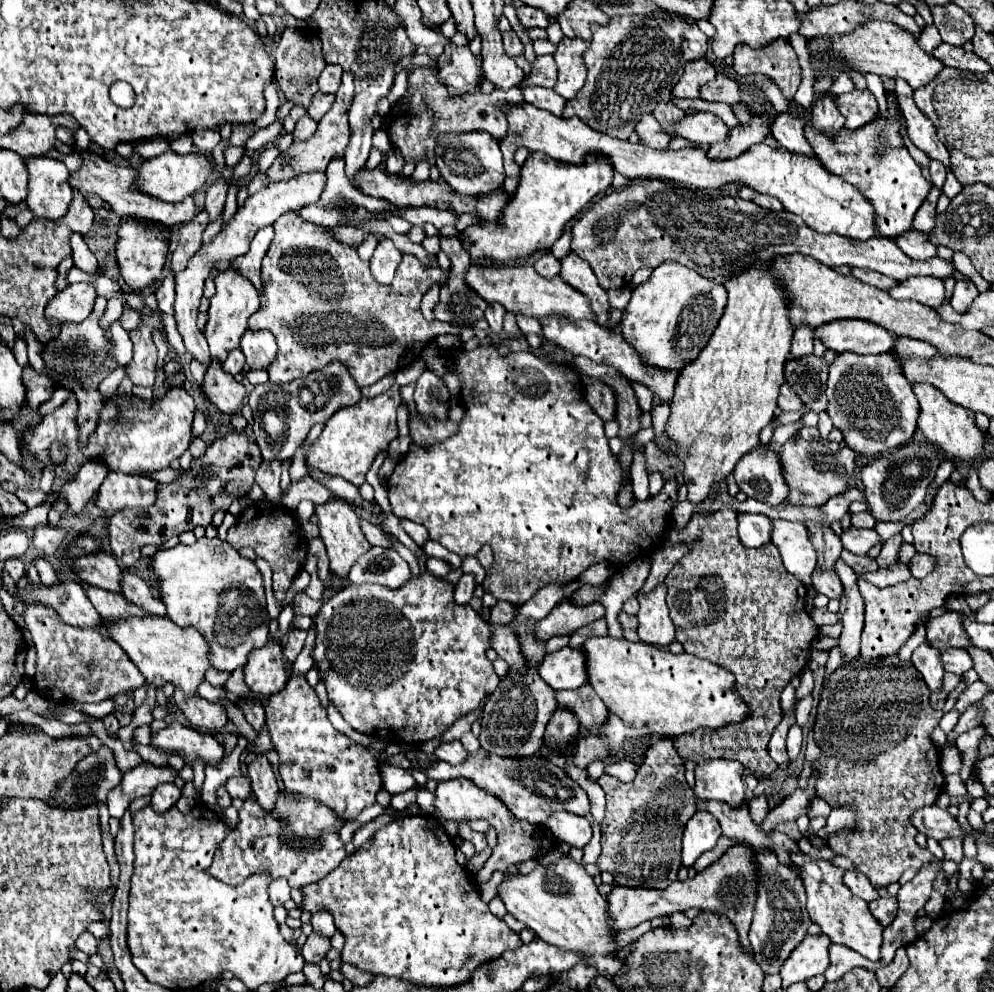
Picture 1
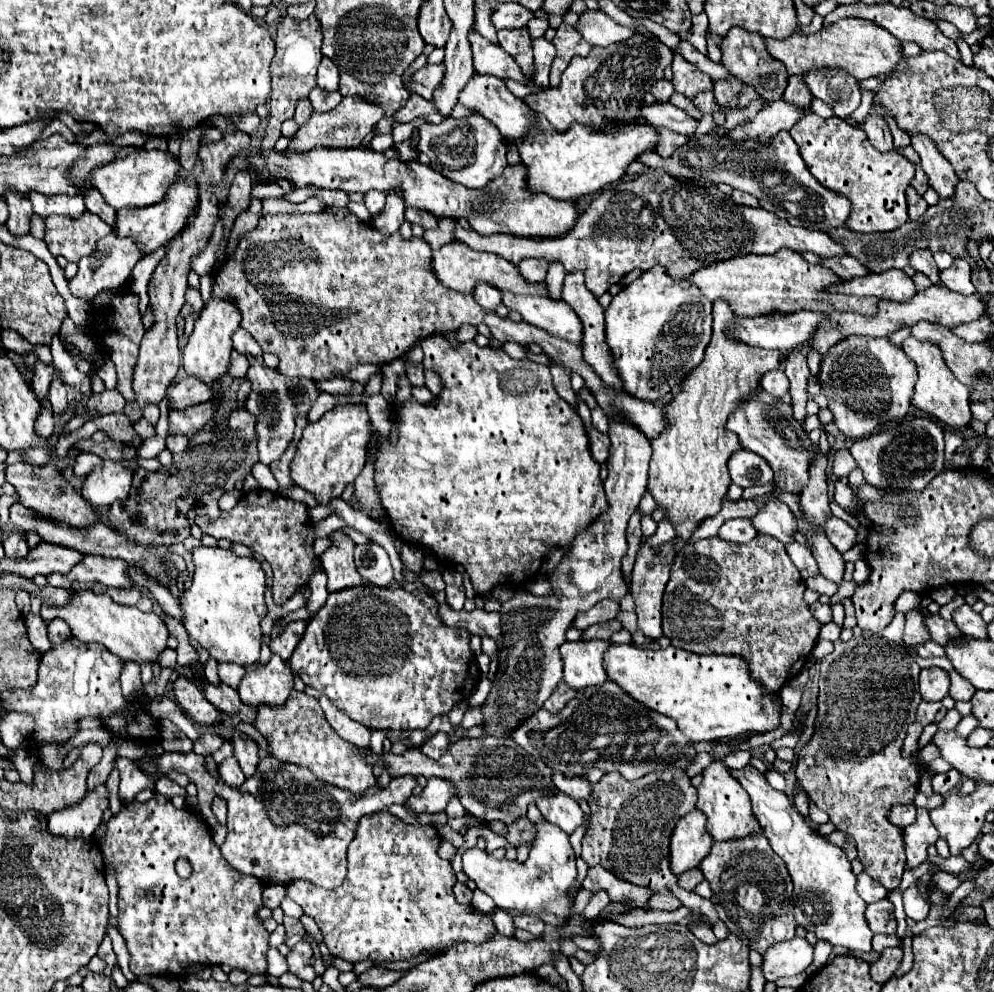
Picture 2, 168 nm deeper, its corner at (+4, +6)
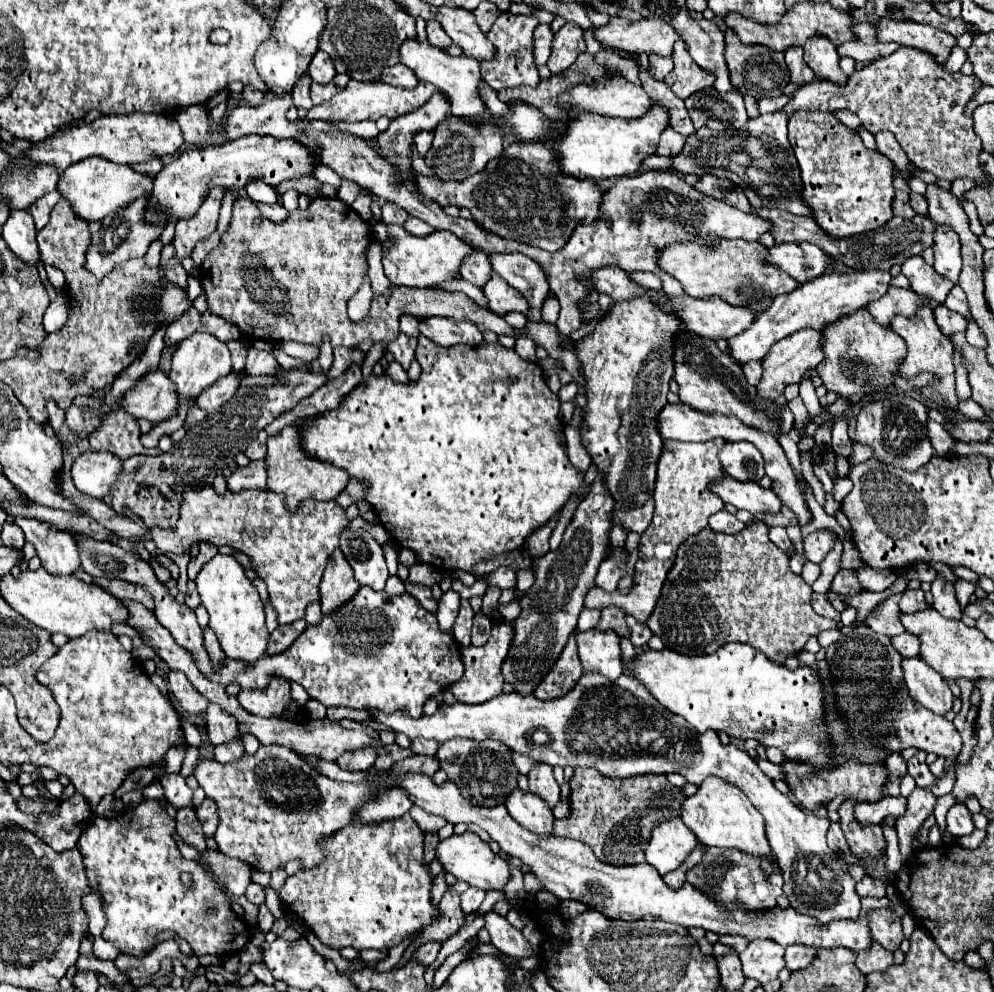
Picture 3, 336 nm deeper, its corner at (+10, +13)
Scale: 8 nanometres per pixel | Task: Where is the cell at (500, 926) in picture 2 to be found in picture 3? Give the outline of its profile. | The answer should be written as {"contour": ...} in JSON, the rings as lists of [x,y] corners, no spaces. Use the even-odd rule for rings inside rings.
{"contour":[[[488,912],[484,916],[484,920],[486,920],[484,928],[490,932],[492,944],[500,952],[504,952],[508,956],[516,956],[516,958],[534,956],[534,948],[524,938],[524,934],[520,930],[516,930],[504,916],[500,916],[496,912]]]}

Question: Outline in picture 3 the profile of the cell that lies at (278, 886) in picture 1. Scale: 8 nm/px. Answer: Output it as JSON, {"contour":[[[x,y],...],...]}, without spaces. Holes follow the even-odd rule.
{"contour":[[[252,882],[252,884],[248,886],[248,890],[246,890],[246,898],[248,898],[248,902],[252,902],[252,904],[256,904],[256,906],[262,906],[262,904],[264,904],[264,900],[266,900],[264,886],[260,886],[260,884]]]}

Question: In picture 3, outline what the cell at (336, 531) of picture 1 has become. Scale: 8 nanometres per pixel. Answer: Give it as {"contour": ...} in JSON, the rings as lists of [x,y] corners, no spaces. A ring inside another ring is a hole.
{"contour":[[[334,550],[332,558],[326,564],[322,582],[320,582],[320,602],[322,602],[322,612],[330,612],[350,600],[356,590],[358,582],[354,582],[354,574],[350,574],[350,564],[346,558],[342,558],[342,550]]]}

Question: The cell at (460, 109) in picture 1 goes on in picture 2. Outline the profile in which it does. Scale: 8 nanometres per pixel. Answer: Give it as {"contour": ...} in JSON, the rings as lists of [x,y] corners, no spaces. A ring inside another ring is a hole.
{"contour":[[[544,37],[534,39],[534,65],[536,65],[536,75],[534,75],[534,83],[548,87],[548,73],[550,73],[550,65],[554,61],[554,45],[550,41],[546,41]]]}

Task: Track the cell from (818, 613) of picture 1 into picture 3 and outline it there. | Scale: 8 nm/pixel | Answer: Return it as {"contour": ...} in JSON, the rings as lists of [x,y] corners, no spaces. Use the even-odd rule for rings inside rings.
{"contour":[[[812,594],[812,608],[814,612],[818,612],[820,616],[832,618],[834,622],[840,622],[840,612],[830,604],[830,600],[826,598],[826,594]]]}

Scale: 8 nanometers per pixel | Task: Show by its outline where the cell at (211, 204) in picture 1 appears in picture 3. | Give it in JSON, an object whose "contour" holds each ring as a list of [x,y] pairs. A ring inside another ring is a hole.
{"contour":[[[190,106],[186,110],[180,110],[176,114],[176,120],[178,120],[184,140],[188,144],[202,144],[212,136],[208,112],[204,106]]]}

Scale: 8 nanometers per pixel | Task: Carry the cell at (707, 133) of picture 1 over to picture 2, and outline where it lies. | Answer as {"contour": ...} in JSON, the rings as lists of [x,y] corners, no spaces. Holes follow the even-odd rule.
{"contour":[[[642,103],[640,115],[646,119],[648,125],[668,127],[668,129],[672,129],[676,133],[684,133],[688,137],[692,137],[694,129],[698,127],[698,121],[688,117],[686,111],[674,107],[672,103],[652,103],[652,105]]]}

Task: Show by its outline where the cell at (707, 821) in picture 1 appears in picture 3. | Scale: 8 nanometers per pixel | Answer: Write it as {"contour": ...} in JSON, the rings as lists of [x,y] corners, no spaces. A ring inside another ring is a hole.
{"contour":[[[678,816],[654,828],[652,840],[646,848],[646,862],[664,876],[666,872],[676,870],[696,846],[698,838],[694,838],[694,832],[690,832]]]}

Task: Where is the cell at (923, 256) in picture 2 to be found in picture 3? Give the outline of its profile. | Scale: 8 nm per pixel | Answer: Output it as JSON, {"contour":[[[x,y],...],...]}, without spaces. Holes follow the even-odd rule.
{"contour":[[[922,256],[908,258],[902,264],[902,274],[910,280],[910,288],[914,292],[928,296],[934,304],[944,304],[948,292],[954,288],[954,284],[948,278],[936,274],[936,270],[928,266]]]}

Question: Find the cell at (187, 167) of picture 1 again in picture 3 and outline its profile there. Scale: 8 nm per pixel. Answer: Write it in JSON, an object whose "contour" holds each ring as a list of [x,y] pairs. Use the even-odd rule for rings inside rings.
{"contour":[[[86,158],[64,170],[64,174],[58,180],[58,192],[72,204],[74,212],[80,218],[92,222],[102,220],[108,214],[114,214],[122,206],[134,202],[134,198],[148,196],[152,192],[152,178],[148,174],[132,170],[128,164],[106,162],[106,158]]]}

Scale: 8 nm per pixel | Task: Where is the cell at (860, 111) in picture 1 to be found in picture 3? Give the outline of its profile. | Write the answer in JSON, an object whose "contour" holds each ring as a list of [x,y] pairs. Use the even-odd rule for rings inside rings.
{"contour":[[[880,130],[874,138],[876,138],[876,148],[878,148],[882,154],[886,154],[886,156],[896,164],[898,170],[908,170],[908,158],[906,158],[904,150],[900,148],[900,144],[896,142],[894,134]]]}

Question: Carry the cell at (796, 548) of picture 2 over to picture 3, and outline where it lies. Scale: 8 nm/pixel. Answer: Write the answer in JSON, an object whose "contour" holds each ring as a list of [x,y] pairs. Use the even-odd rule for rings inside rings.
{"contour":[[[780,526],[770,528],[770,540],[772,540],[780,550],[784,550],[784,552],[792,548],[792,542],[790,542],[790,538],[788,538],[788,534],[786,534],[786,528],[780,528]]]}

